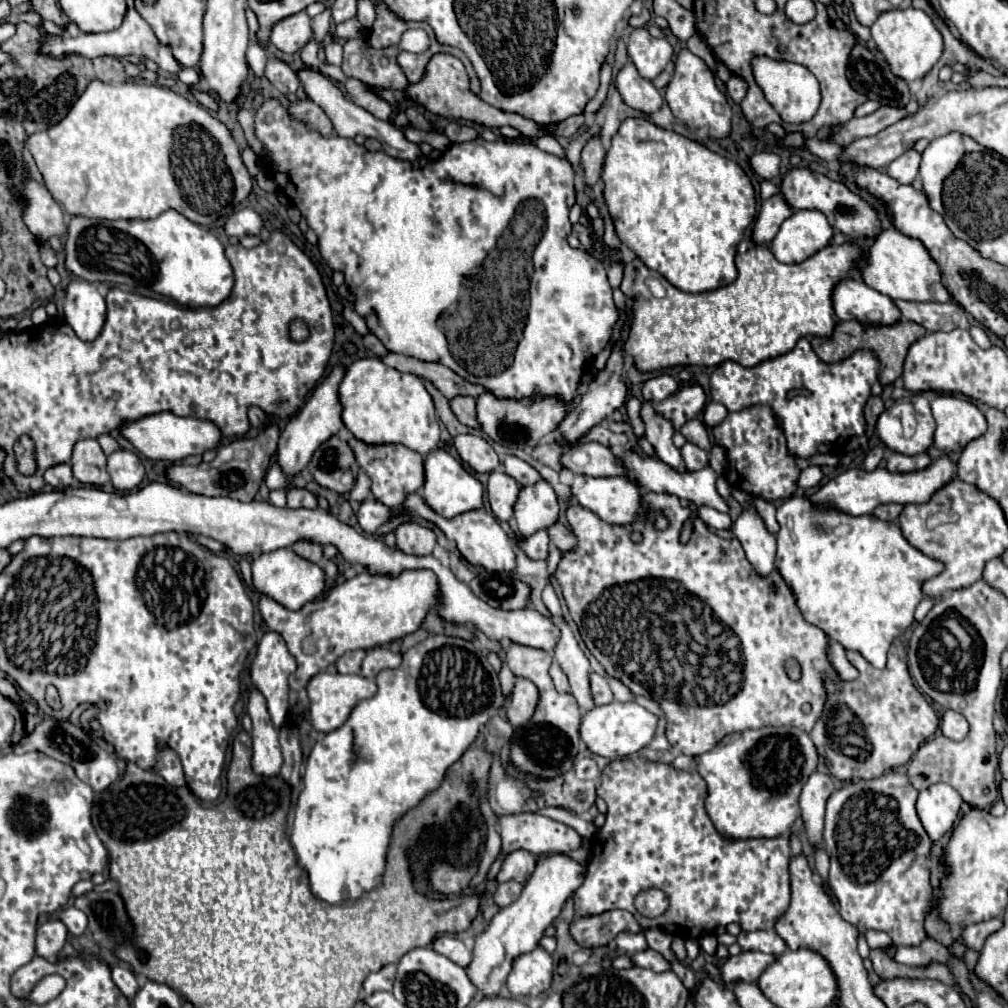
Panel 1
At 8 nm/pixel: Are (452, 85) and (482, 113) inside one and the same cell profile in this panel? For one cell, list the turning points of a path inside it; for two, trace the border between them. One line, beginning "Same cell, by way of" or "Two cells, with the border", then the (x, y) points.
Same cell, by way of (479, 113)

